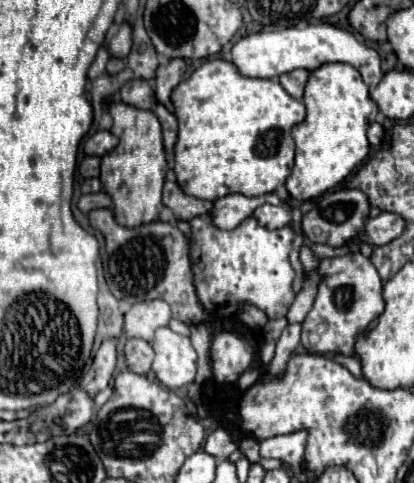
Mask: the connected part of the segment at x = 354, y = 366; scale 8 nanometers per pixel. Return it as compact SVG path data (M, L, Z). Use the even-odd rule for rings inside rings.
M334 355L332 361L344 365L354 377L362 377L362 367L360 367L360 361L356 357L350 357L350 355Z

